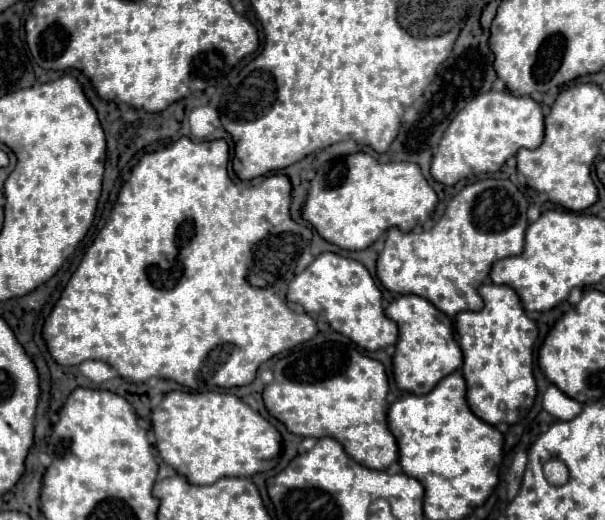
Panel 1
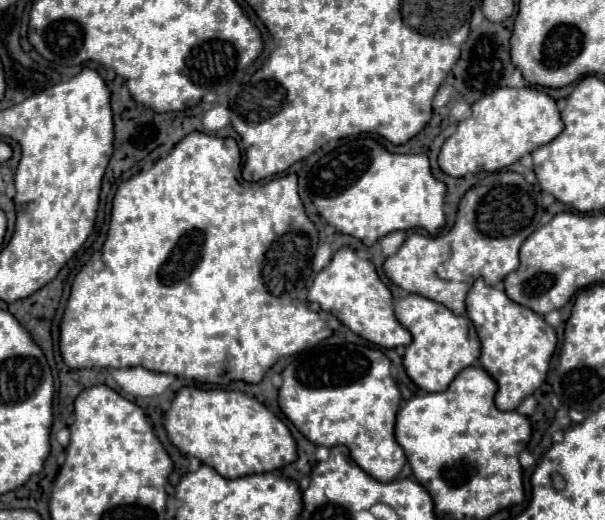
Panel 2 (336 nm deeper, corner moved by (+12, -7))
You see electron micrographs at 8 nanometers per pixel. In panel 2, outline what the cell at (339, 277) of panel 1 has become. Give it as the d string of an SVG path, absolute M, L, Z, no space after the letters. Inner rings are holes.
M342 247L334 253L332 261L314 277L306 295L308 303L318 303L322 311L332 313L358 337L374 343L382 349L392 349L408 345L412 341L410 333L398 323L392 309L392 293L380 281L372 261L358 259L350 247Z

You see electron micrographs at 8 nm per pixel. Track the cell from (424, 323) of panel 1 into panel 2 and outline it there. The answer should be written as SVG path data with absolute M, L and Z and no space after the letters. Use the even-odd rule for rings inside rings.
M406 295L394 305L396 319L412 335L412 343L406 345L402 365L406 375L426 391L446 391L450 381L466 367L474 365L480 355L480 343L472 321L464 315L454 315L444 305L426 299L422 295Z

